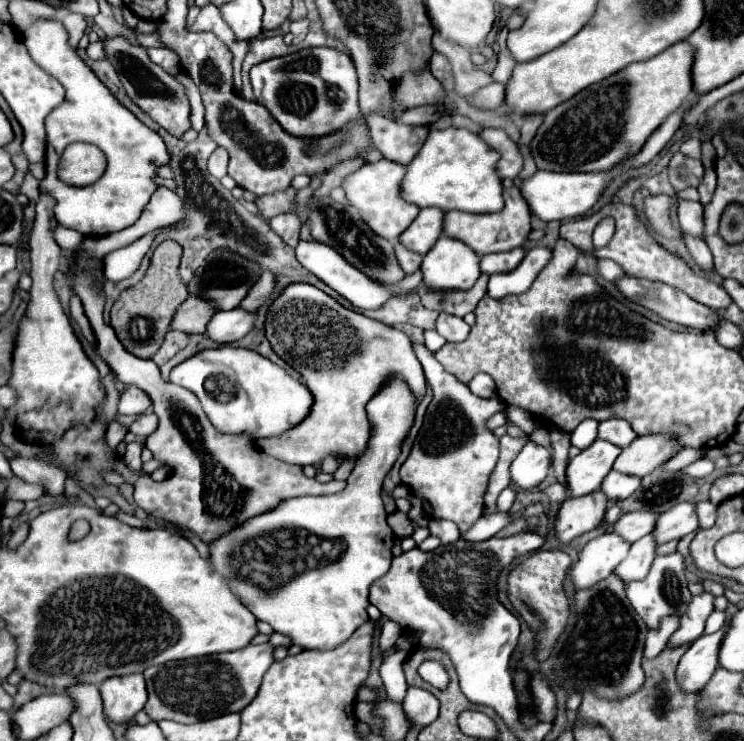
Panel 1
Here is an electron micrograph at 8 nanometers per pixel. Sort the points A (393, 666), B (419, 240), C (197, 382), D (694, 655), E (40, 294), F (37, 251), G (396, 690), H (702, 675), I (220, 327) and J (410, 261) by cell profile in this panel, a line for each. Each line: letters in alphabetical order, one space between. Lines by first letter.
A G
B
C
D H
E F
I
J

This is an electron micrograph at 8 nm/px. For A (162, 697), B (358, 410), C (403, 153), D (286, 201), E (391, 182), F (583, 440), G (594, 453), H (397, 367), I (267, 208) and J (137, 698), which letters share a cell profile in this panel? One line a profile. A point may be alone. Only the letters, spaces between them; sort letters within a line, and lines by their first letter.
A
B H
C
D I
E
F
G
J

